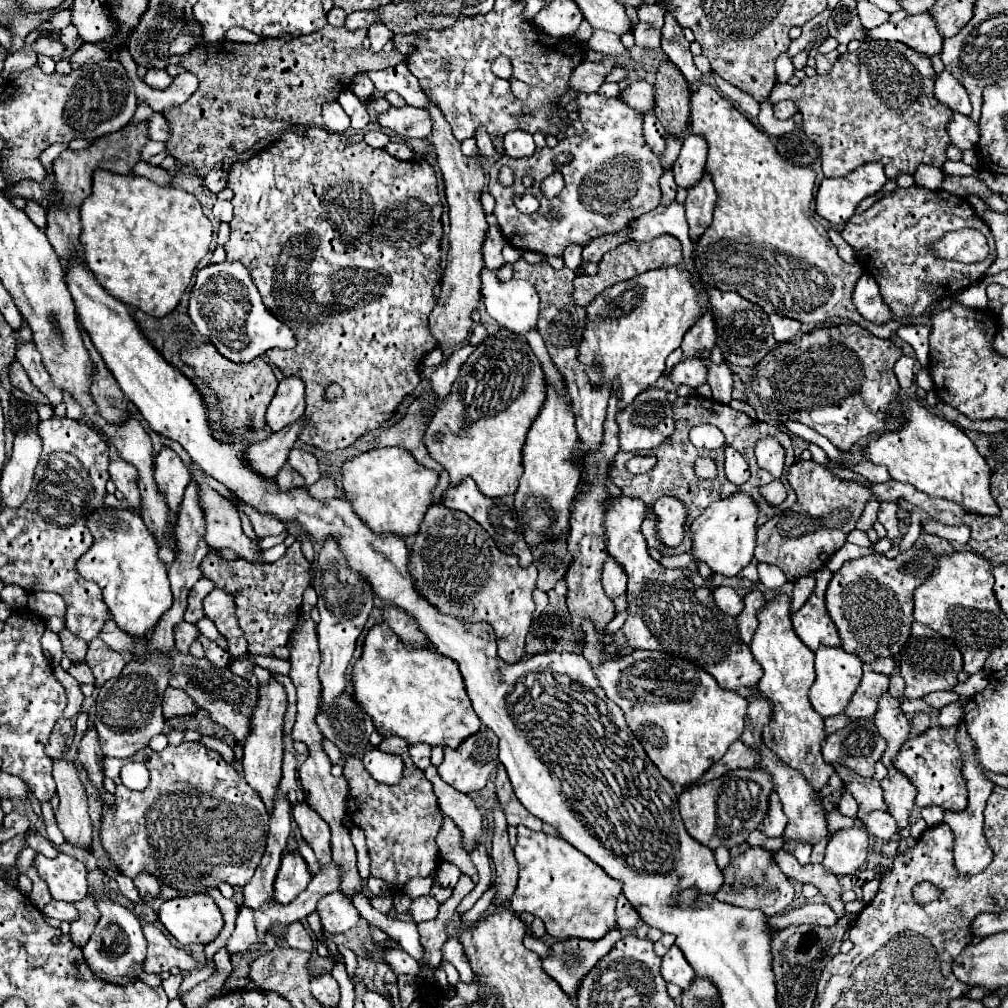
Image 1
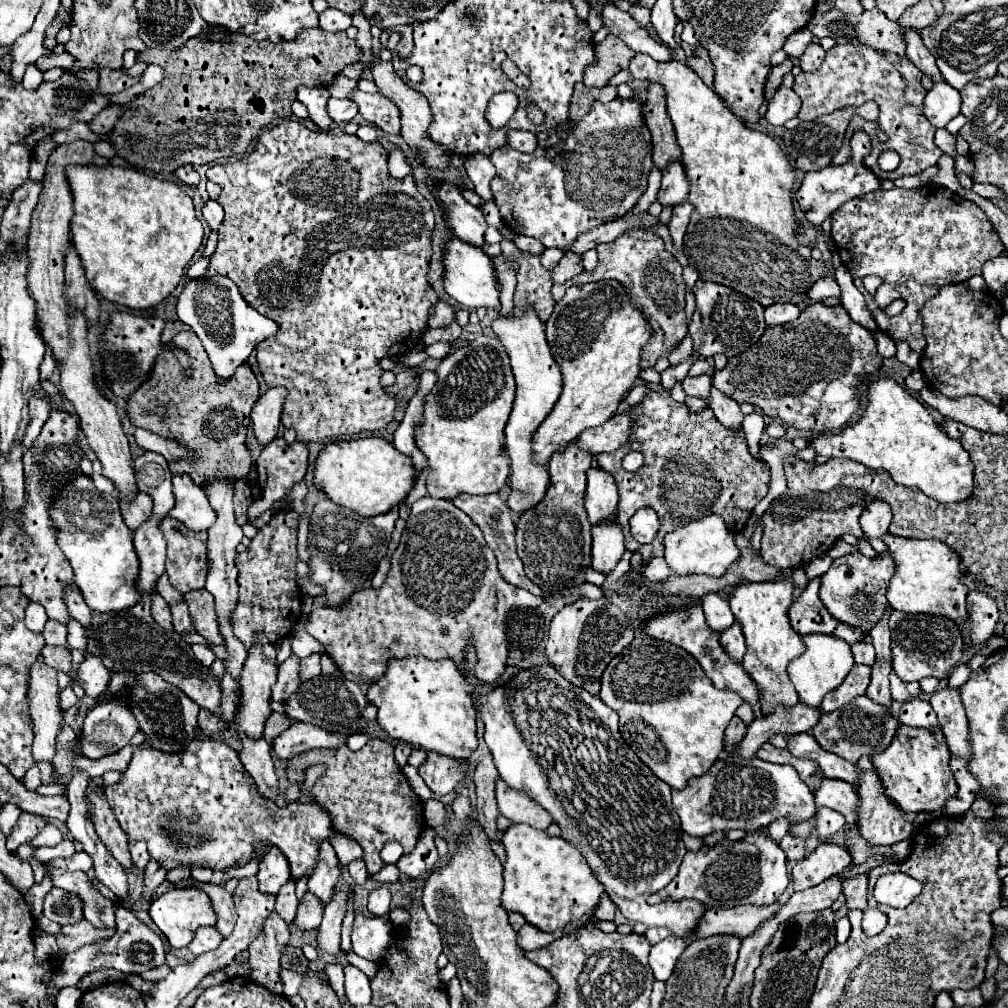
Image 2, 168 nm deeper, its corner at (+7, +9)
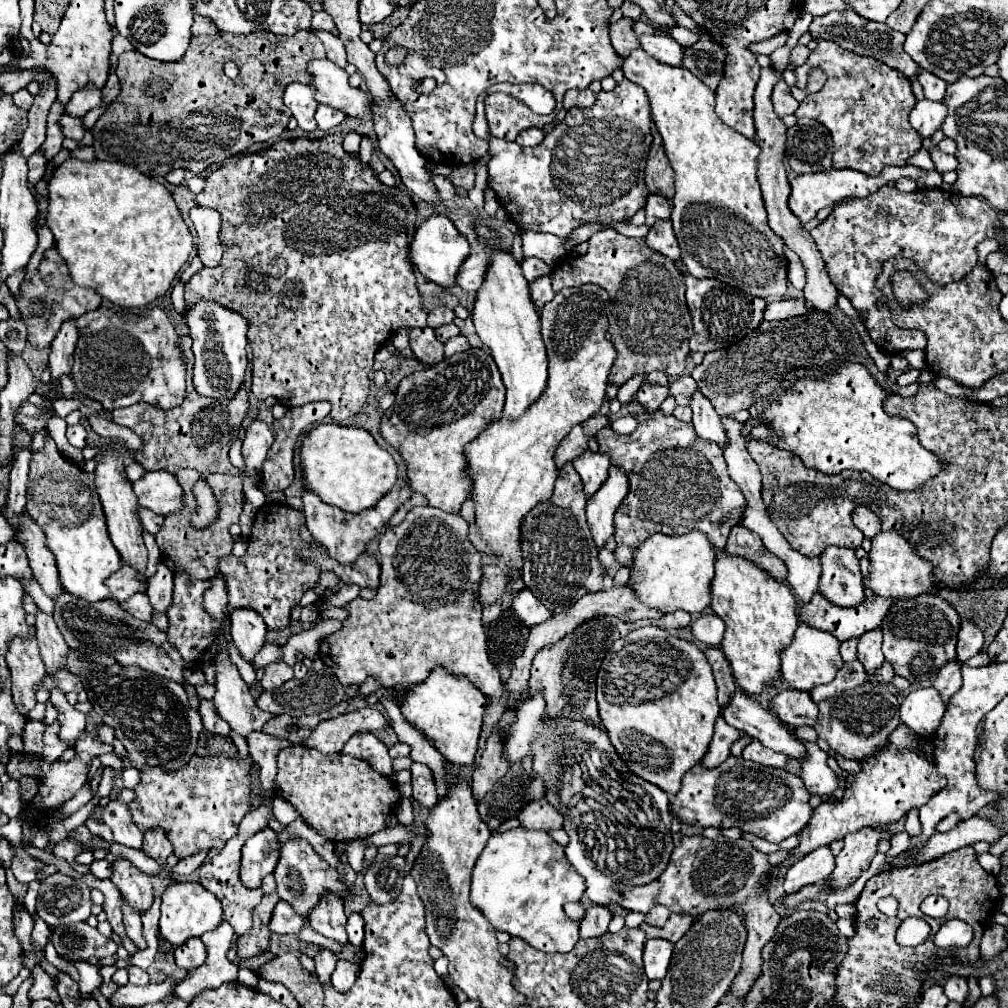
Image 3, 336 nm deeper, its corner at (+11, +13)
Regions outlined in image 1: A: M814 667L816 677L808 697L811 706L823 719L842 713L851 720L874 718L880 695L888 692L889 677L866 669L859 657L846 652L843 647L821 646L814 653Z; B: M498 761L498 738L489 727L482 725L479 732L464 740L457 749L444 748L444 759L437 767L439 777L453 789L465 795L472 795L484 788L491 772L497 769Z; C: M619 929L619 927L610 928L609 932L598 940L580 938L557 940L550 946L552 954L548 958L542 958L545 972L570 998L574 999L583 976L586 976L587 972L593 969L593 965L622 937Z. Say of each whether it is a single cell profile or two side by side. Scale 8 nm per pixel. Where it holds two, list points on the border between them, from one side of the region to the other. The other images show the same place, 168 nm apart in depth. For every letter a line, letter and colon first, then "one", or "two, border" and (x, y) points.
A: two, border (864, 667), (861, 671), (860, 680), (843, 712)
B: one
C: one

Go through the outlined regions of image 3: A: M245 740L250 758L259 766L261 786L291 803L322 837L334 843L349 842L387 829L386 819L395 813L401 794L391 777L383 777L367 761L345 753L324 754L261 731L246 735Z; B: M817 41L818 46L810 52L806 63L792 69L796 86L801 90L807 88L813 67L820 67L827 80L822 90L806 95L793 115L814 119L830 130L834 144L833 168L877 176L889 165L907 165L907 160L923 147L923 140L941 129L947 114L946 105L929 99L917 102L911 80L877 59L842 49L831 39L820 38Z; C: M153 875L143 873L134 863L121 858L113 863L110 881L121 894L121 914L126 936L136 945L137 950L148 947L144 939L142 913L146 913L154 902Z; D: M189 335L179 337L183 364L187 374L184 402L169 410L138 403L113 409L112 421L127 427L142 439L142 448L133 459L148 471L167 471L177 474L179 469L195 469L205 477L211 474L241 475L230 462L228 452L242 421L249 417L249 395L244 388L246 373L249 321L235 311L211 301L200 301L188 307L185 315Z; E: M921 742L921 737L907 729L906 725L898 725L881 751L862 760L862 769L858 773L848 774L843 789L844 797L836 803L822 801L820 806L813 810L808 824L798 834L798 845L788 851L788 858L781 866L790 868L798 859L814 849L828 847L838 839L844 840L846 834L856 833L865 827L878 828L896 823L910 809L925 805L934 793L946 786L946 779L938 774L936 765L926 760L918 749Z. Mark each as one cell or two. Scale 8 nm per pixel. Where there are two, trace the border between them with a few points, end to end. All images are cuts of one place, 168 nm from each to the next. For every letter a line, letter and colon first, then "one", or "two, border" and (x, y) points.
A: two, border (293, 745), (288, 745), (277, 753), (274, 792)
B: two, border (917, 102), (909, 111), (908, 120), (912, 128), (923, 139)
C: two, border (121, 898), (130, 905), (140, 914)
D: two, border (188, 336), (192, 339), (192, 386), (199, 394), (216, 400), (230, 399), (242, 386)
E: one

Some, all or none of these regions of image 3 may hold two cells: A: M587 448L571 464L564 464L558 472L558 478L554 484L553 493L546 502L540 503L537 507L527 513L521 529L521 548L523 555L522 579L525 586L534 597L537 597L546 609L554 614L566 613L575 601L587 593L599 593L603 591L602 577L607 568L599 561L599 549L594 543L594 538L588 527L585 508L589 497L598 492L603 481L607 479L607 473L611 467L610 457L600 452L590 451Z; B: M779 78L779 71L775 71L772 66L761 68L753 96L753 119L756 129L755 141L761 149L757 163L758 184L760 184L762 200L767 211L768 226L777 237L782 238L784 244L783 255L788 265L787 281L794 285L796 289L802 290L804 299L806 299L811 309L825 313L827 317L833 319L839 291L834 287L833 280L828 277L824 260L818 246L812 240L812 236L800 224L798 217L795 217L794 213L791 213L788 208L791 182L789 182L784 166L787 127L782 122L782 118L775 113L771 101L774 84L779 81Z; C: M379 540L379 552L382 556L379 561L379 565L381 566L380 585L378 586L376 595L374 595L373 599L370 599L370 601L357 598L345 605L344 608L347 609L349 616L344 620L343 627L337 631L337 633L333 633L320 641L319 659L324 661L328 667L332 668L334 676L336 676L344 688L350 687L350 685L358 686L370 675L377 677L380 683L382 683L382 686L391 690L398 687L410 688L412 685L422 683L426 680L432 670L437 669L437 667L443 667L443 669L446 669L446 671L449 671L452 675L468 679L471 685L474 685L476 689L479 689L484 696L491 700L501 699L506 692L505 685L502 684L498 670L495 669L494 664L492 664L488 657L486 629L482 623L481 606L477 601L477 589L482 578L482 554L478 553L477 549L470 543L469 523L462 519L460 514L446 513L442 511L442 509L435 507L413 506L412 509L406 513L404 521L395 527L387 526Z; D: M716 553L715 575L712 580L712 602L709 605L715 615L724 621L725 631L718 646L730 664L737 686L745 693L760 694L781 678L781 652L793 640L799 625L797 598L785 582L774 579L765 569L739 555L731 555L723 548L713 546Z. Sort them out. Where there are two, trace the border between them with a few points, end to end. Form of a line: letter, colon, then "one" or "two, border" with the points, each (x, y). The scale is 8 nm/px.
A: two, border (572, 463), (573, 468), (581, 479), (583, 492), (588, 498)
B: two, border (784, 247), (788, 247), (800, 259), (804, 272), (802, 290)
C: one
D: one

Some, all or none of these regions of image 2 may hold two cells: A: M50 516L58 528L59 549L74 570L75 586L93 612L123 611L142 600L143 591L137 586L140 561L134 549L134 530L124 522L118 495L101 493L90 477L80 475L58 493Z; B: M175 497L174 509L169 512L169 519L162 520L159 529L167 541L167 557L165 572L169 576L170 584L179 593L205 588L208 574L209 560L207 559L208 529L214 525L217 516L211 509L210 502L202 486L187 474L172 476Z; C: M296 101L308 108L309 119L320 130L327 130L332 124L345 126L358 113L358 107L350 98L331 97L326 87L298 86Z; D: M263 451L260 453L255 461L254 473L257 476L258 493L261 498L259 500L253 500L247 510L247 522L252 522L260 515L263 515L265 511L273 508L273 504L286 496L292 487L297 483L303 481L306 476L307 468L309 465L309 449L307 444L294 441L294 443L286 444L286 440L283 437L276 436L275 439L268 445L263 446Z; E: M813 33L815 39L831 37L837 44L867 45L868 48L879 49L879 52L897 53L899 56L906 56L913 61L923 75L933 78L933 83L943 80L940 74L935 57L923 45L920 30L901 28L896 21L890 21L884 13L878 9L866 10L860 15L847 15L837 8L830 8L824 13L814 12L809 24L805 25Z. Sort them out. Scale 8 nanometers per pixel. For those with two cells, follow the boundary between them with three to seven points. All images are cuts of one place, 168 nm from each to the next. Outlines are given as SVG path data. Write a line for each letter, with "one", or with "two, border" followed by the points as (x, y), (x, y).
A: one
B: two, border (169, 519), (177, 519), (192, 530), (207, 531)
C: two, border (331, 97), (327, 101), (326, 111), (334, 123)
D: one
E: two, border (901, 28), (904, 42), (905, 55)

